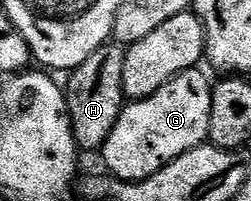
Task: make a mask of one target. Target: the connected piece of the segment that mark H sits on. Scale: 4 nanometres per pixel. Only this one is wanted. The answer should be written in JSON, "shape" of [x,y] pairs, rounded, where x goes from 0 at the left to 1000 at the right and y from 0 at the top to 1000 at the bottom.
{"shape":[[[422,214],[398,224],[311,343],[271,368],[275,567],[311,746],[394,751],[426,711],[442,652],[458,652],[458,612],[474,612],[482,547],[506,517],[490,453],[494,308],[498,244],[462,214]]]}

